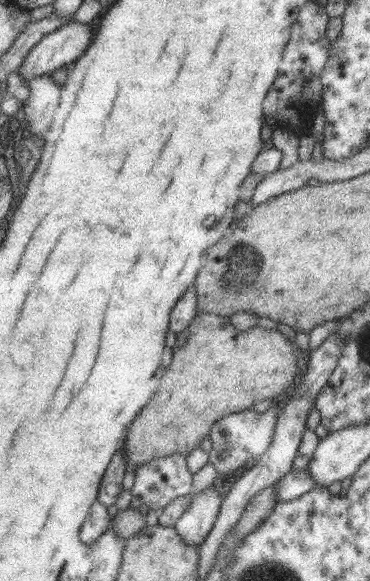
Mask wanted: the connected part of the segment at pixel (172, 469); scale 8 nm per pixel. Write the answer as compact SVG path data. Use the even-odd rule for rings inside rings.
M185 455L157 457L135 468L130 493L149 509L159 512L173 498L192 492Z

